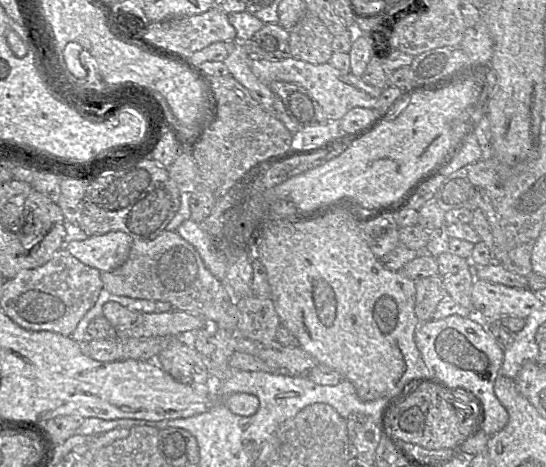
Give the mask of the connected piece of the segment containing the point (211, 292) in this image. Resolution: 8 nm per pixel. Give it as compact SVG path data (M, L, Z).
M164 230L153 240L141 240L139 238L133 238L133 242L131 245L128 259L121 266L119 266L118 268L112 271L101 272L101 280L103 283L103 288L108 290L111 294L119 295L119 296L126 296L126 297L135 298L135 299L152 300L155 302L157 301L169 302L173 306L174 310L180 310L180 311L184 311L187 313L200 316L207 323L211 324L212 326L217 326L217 328L219 329L225 329L227 331L234 331L236 329L237 321L238 321L238 309L236 306L236 297L232 294L232 292L227 287L226 277L225 277L225 284L223 284L205 266L197 250L188 241L183 239L176 231Z

